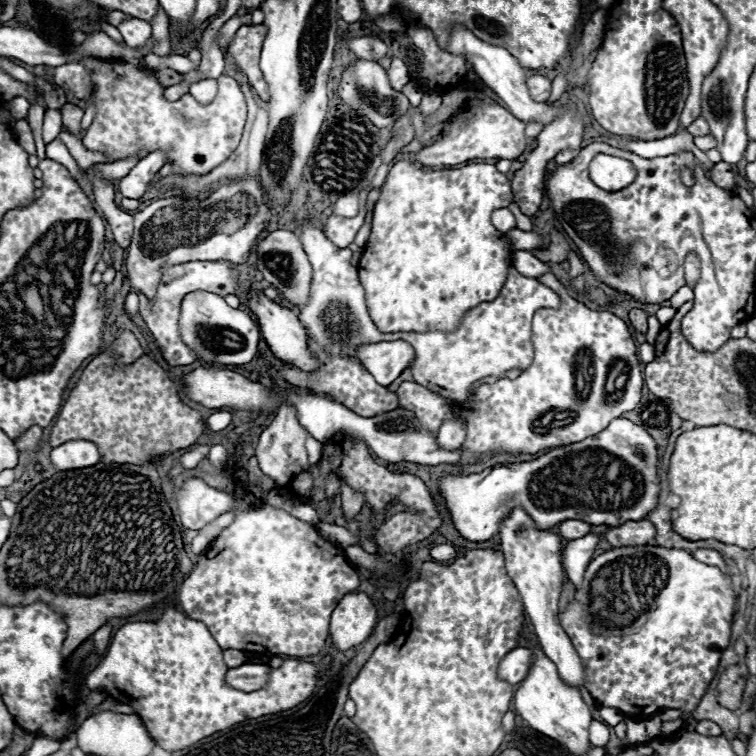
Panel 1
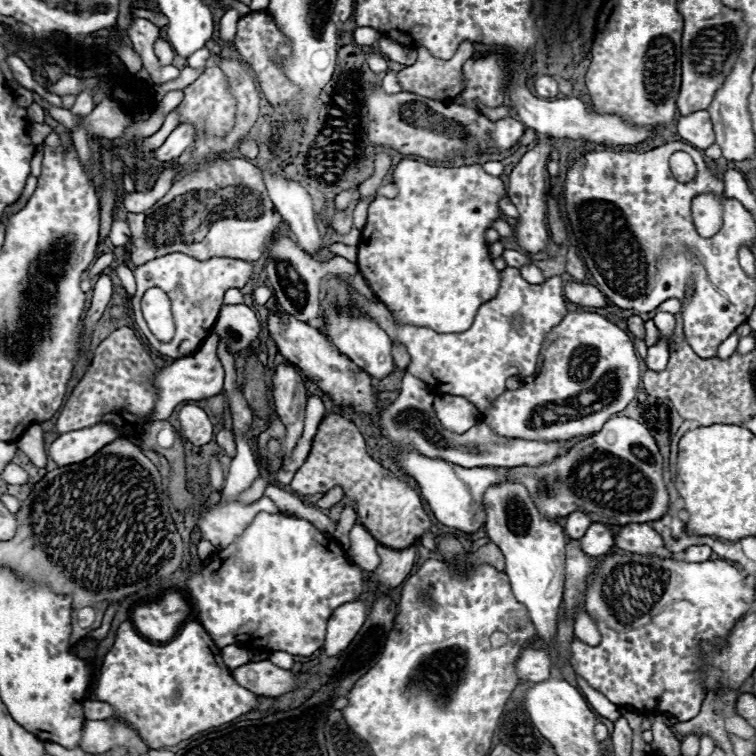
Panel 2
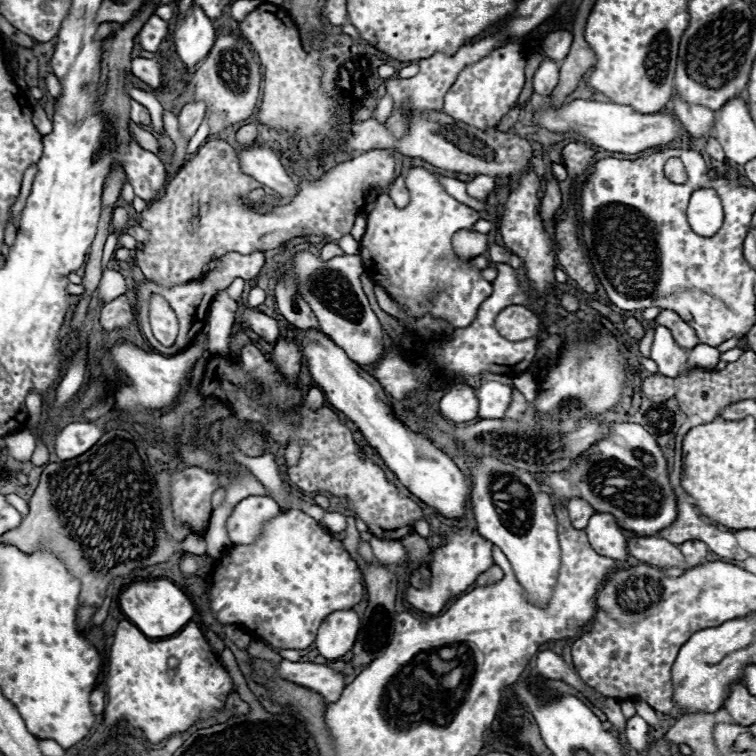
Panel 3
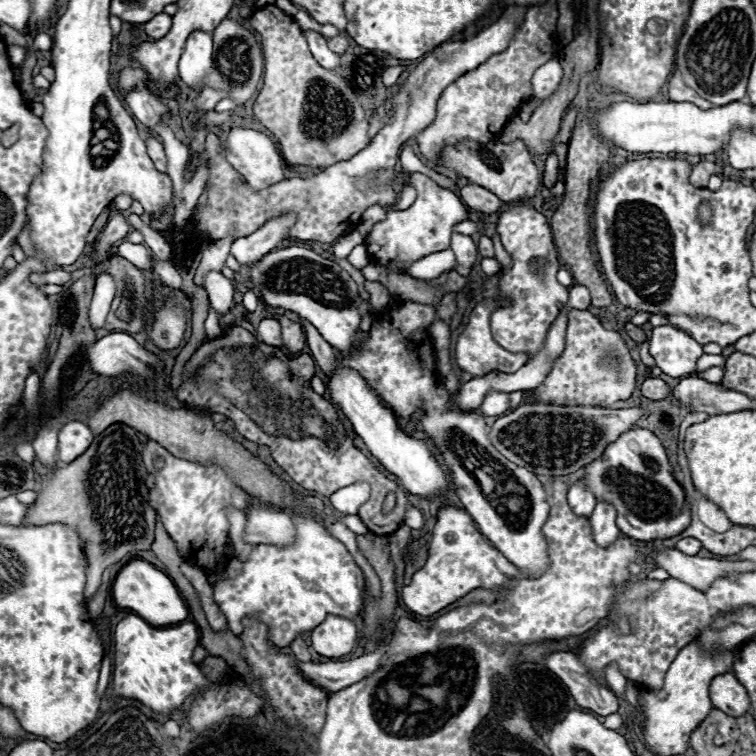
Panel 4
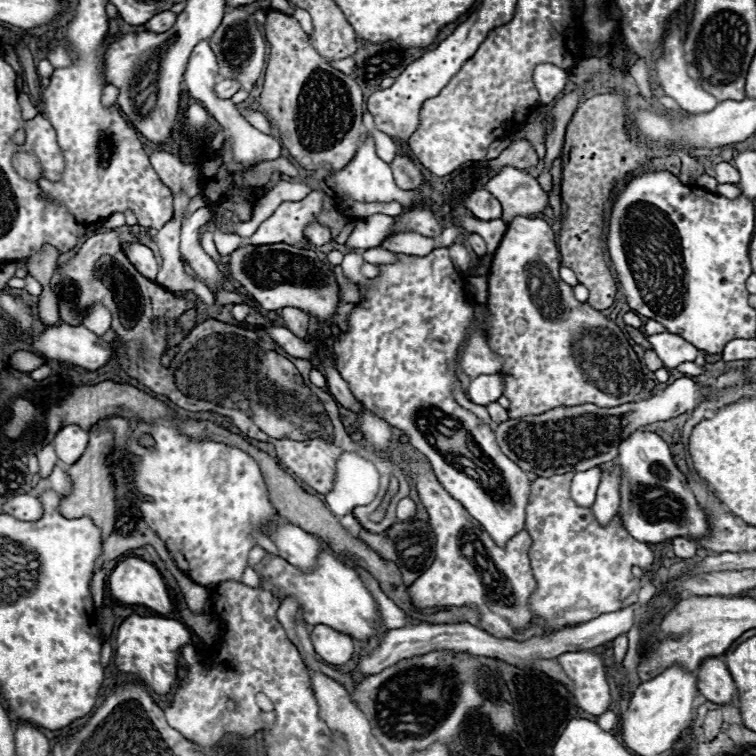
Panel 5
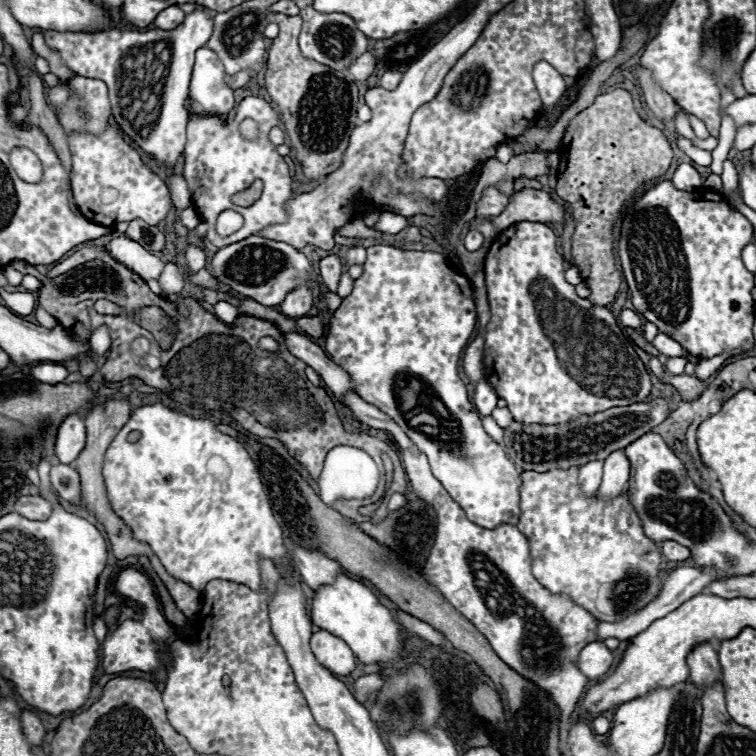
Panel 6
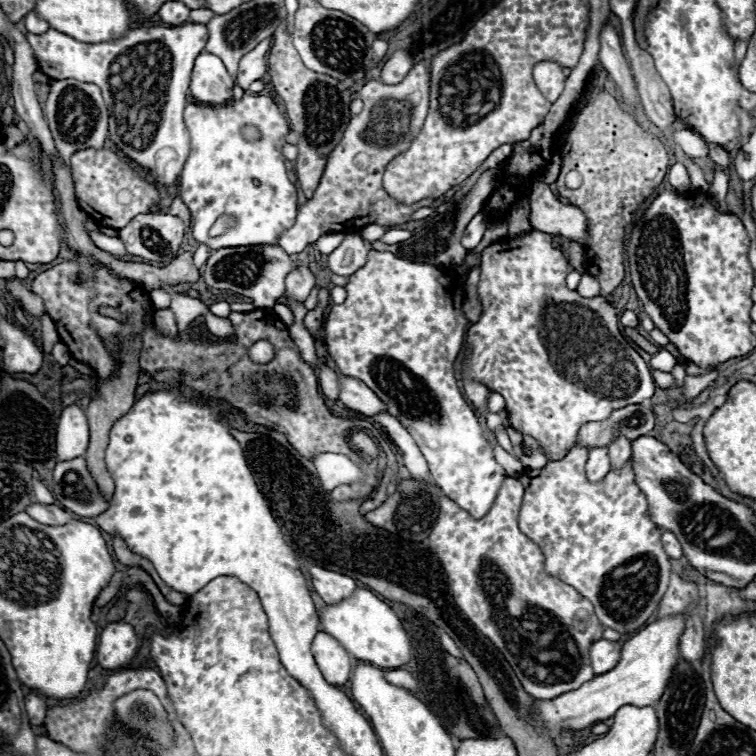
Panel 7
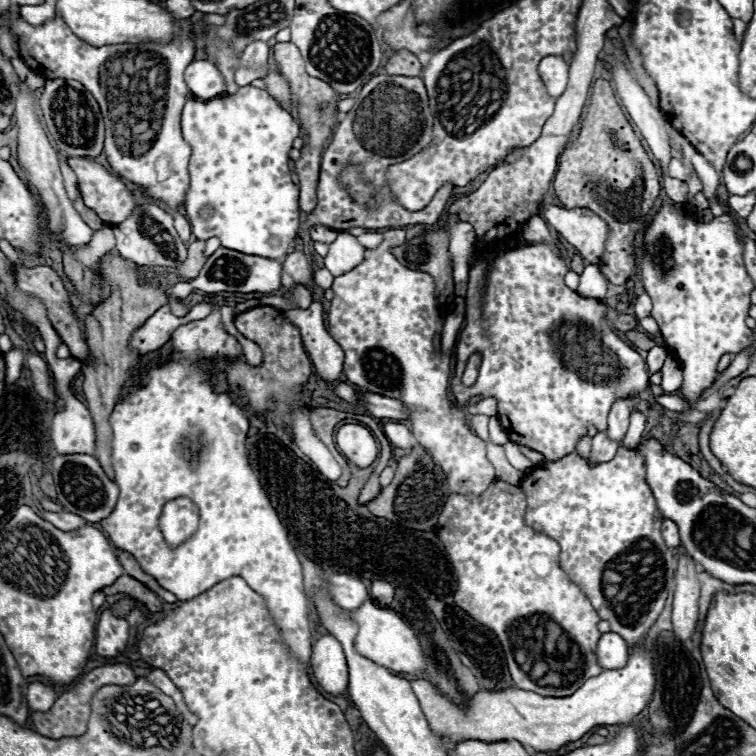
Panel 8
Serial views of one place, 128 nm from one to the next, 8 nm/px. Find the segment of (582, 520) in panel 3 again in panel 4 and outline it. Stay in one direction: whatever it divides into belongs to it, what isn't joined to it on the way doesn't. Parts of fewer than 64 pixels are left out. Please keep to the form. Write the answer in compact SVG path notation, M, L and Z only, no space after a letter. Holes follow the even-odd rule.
M574 482L568 490L568 504L574 510L576 516L582 518L590 518L594 506L596 506L596 498L592 496L592 492L588 492L588 488L584 486L584 482Z

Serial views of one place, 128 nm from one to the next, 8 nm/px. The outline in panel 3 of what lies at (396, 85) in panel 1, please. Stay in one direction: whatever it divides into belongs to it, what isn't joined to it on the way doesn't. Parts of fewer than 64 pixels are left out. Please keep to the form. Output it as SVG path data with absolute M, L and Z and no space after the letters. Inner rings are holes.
M386 92L386 94L380 98L380 102L378 102L376 110L374 110L374 116L376 116L376 120L384 122L384 120L390 116L390 112L392 112L392 106L394 106L394 102L392 102L392 96Z

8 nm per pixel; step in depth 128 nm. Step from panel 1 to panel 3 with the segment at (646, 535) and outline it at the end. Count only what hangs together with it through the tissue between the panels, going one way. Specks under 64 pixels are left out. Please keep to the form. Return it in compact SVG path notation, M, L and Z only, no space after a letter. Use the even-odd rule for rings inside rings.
M632 536L628 540L628 554L644 564L656 564L658 568L684 564L680 548L660 536Z

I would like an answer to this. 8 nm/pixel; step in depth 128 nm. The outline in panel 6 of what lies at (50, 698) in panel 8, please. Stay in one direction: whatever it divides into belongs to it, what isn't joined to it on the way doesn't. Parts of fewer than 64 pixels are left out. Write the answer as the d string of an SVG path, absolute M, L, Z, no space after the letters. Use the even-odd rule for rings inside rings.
M24 710L22 716L20 716L20 722L22 722L22 732L26 736L26 740L32 744L32 746L42 746L44 744L44 726L40 722L40 718L32 712L32 710Z

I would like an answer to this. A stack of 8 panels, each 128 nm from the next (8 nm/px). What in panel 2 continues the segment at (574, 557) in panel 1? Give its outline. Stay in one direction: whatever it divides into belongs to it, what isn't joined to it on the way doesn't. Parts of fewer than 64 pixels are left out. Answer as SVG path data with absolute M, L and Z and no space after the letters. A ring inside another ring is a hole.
M592 522L588 532L580 538L580 548L588 556L606 556L614 550L614 534L606 524ZM578 606L578 608L576 608L574 616L576 616L574 636L576 636L576 638L580 638L580 640L582 640L582 642L586 642L586 644L596 646L596 644L600 642L600 634L598 634L598 630L596 630L596 626L594 626L592 618L584 612L584 608L582 608L582 606Z

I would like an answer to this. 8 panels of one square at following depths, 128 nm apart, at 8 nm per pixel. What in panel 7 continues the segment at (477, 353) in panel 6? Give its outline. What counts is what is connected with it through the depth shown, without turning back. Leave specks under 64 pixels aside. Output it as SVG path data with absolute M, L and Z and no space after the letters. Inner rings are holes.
M464 380L464 392L466 392L466 398L478 408L478 414L480 418L486 416L486 396L488 396L488 388L480 382L474 382L474 380Z

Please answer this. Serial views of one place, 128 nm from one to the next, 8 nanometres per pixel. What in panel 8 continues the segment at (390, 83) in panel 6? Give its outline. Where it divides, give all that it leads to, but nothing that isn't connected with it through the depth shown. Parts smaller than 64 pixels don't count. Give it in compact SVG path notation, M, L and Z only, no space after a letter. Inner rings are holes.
M410 50L394 52L384 68L388 76L420 76L422 74L422 64Z

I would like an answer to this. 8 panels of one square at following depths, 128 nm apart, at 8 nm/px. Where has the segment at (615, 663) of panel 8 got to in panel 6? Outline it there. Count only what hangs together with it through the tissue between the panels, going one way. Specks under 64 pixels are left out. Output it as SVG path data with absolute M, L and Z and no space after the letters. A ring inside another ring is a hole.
M590 642L580 650L578 668L588 676L588 680L600 680L608 672L612 658L612 652L602 642Z

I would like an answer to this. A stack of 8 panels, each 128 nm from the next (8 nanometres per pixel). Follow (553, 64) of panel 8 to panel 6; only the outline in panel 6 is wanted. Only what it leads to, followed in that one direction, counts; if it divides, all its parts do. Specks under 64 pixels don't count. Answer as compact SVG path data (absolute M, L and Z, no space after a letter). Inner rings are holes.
M542 60L542 62L538 62L534 66L534 82L536 82L536 88L540 92L540 98L544 102L546 118L550 118L550 112L552 112L554 104L560 100L560 96L566 90L564 76L554 66L550 66L548 62Z

